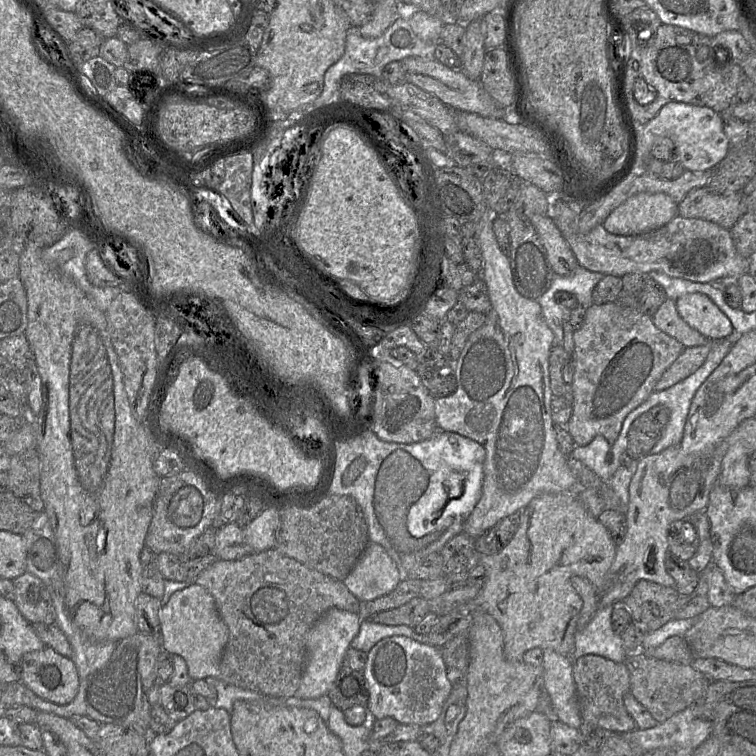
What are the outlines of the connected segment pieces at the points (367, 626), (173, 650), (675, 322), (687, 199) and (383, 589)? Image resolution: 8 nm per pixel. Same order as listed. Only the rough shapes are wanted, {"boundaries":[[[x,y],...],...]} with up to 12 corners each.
{"boundaries":[[[362,619],[351,647],[368,653],[380,640],[406,636],[427,644],[405,625],[382,625]],[[189,583],[160,608],[163,651],[218,679],[228,628]],[[666,299],[651,317],[654,326],[685,348],[709,340],[678,314]],[[702,187],[678,203],[679,216],[729,231],[745,213],[741,192]],[[370,542],[343,583],[358,600],[393,592],[403,579]]]}

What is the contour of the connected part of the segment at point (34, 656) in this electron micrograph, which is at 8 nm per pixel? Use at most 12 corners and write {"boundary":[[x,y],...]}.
{"boundary":[[48,646],[22,657],[20,682],[36,696],[70,703],[74,662]]}

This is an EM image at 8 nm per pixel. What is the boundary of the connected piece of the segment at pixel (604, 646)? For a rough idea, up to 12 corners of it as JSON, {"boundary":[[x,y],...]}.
{"boundary":[[613,605],[575,633],[572,661],[598,655],[625,663],[629,655],[612,629]]}

